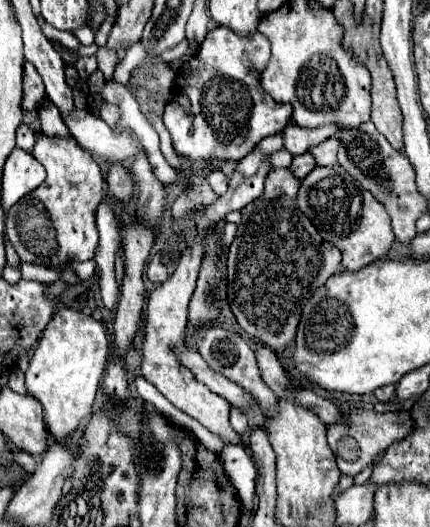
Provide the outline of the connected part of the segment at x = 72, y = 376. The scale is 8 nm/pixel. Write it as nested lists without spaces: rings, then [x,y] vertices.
[[[62,305],[46,325],[26,371],[26,387],[28,393],[42,403],[48,431],[56,441],[70,435],[78,423],[92,413],[108,355],[110,347],[104,325],[78,309]]]

